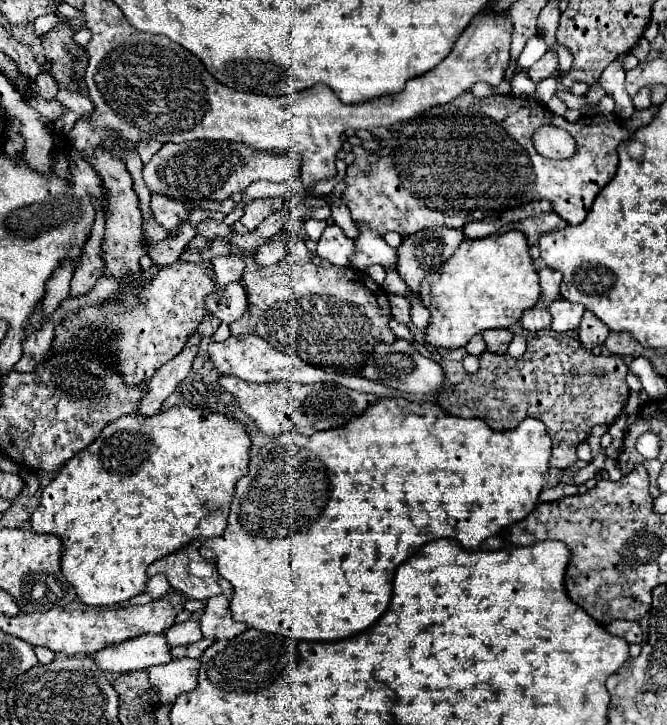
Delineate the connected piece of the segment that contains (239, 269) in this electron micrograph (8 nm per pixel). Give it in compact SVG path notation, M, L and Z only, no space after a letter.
M217 256L211 260L213 268L215 268L215 286L225 288L227 284L241 280L243 272L245 272L245 256Z

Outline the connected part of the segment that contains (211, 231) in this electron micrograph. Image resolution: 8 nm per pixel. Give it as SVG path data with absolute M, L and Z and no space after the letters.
M209 220L209 222L203 222L203 224L199 226L199 230L201 230L203 236L207 236L209 242L213 240L213 236L221 236L221 238L225 238L225 240L229 242L229 232L231 232L231 228L225 226L223 222L213 222L213 220Z

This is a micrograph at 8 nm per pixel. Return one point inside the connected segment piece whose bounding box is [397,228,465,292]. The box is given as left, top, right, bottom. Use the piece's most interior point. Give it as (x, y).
(422, 253)

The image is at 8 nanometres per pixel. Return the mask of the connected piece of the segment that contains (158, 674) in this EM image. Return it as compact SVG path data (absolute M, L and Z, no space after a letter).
M183 658L171 660L163 666L149 668L149 682L159 694L161 706L171 706L177 696L191 692L197 684L199 674L199 660Z

